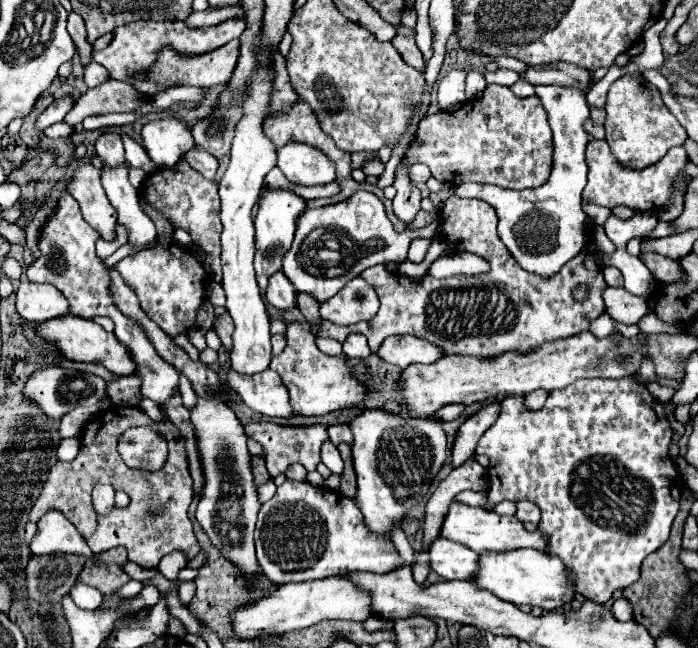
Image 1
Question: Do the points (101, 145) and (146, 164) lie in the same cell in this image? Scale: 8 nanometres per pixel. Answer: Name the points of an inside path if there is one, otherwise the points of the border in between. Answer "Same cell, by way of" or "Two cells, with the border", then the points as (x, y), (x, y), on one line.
Two cells, with the border (121, 135), (123, 145), (125, 148), (125, 157), (127, 160), (127, 165)

